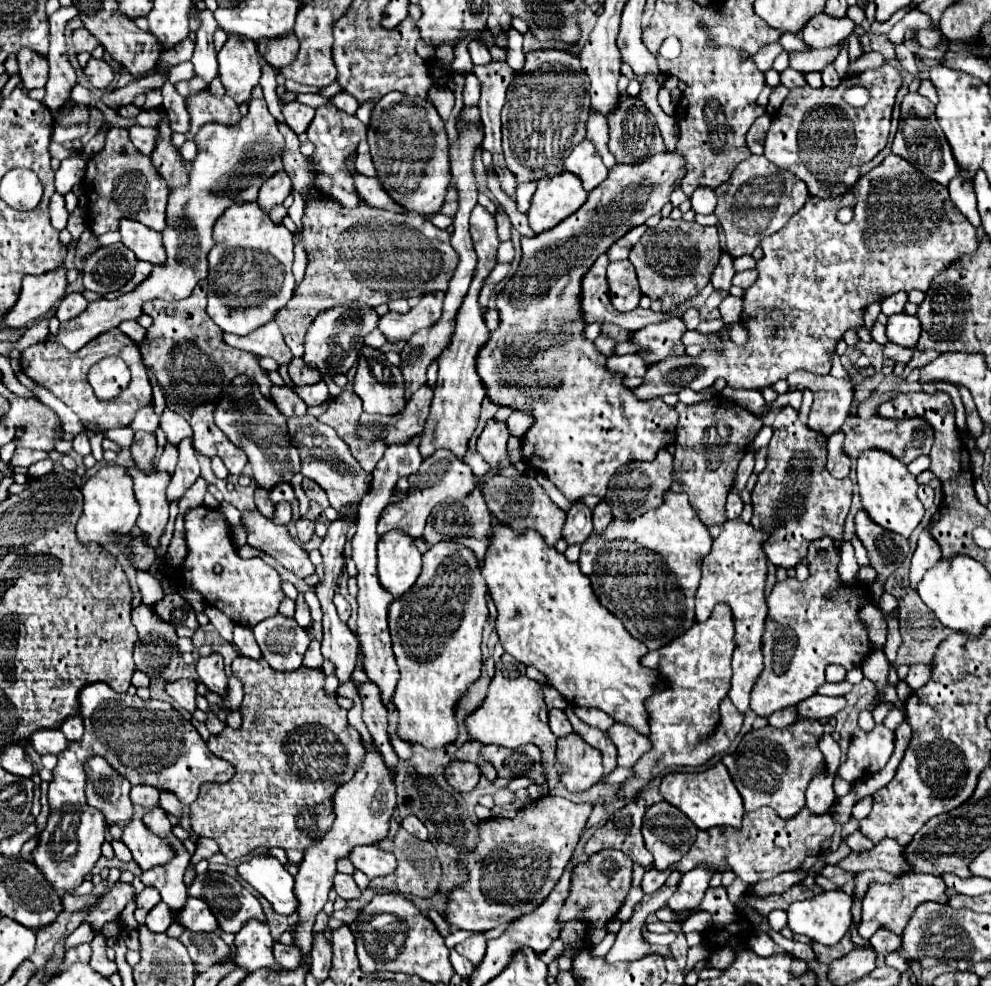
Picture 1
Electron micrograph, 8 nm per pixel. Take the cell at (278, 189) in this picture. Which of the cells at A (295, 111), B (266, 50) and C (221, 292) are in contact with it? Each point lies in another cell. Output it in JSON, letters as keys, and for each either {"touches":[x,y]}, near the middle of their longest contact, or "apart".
{"A":"apart","B":"apart","C":{"touches":[262,209]}}

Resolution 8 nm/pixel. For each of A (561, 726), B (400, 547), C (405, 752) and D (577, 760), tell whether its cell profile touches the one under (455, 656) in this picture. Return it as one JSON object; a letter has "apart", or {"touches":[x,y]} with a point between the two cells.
{"A":"apart","B":{"touches":[414,582]},"C":{"touches":[401,739]},"D":"apart"}

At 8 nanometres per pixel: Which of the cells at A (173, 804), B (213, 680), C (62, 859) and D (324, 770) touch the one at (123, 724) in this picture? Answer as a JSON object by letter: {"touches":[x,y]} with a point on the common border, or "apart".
{"A":{"touches":[174,795]},"B":"apart","C":{"touches":[70,803]},"D":{"touches":[215,782]}}

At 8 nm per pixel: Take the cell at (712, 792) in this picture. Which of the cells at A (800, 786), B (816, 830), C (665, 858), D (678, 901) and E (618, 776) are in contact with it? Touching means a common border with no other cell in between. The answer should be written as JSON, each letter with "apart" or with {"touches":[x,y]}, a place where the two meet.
{"A":{"touches":[734,785]},"B":{"touches":[725,825]},"C":{"touches":[683,812]},"D":"apart","E":"apart"}

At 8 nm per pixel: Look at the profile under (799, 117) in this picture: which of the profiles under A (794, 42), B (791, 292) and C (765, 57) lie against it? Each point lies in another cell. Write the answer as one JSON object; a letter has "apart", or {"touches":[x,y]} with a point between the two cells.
{"A":"apart","B":{"touches":[839,195]},"C":"apart"}

